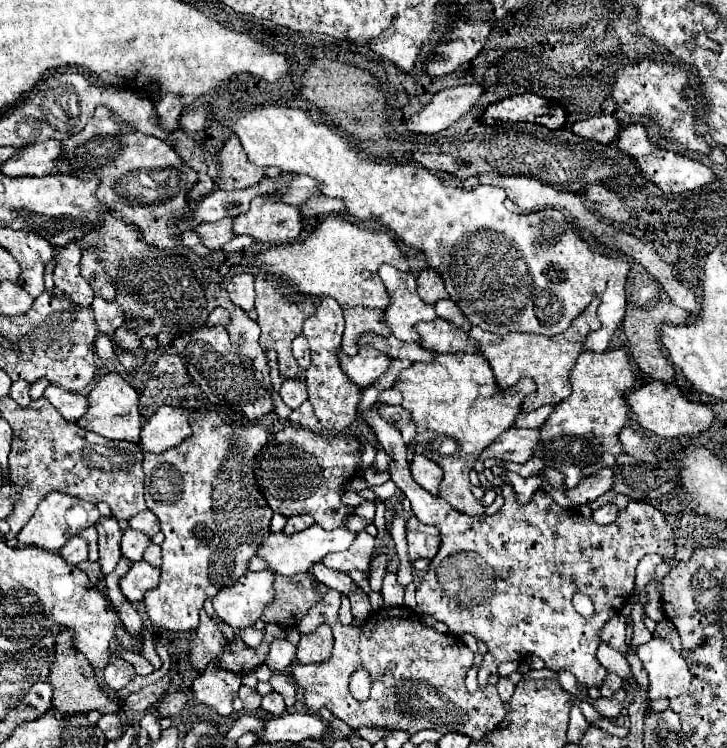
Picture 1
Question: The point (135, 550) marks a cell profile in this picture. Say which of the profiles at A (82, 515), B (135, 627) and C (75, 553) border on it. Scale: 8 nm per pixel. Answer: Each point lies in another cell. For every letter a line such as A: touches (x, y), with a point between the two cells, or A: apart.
A: apart
B: touches (126, 559)
C: apart

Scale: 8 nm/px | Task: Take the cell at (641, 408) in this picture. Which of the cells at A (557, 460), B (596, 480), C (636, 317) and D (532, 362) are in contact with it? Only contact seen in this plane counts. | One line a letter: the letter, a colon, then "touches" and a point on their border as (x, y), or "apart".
A: touches (626, 400)
B: apart
C: touches (661, 381)
D: apart

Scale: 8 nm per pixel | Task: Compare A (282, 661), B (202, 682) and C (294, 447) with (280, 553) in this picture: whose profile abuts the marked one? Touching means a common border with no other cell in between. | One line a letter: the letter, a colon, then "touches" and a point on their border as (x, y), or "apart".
A: apart
B: apart
C: touches (327, 529)

